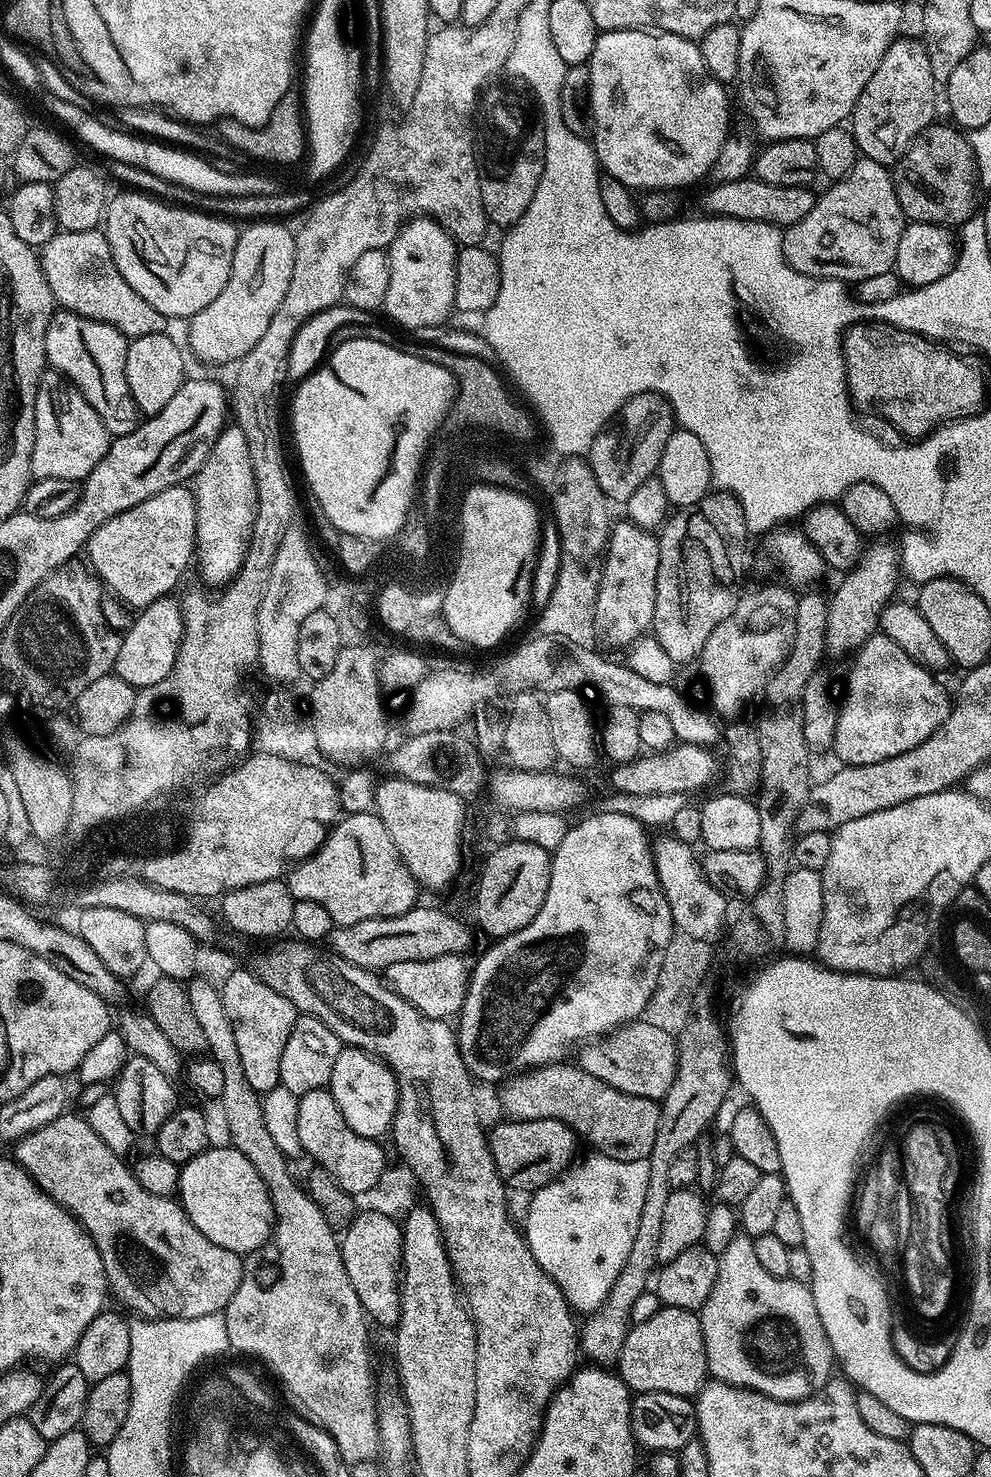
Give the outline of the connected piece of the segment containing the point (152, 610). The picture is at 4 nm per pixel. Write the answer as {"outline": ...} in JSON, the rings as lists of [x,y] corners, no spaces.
{"outline":[[[170,596],[148,604],[137,616],[130,630],[125,631],[121,639],[113,673],[139,690],[169,676],[184,637],[184,618],[179,601]]]}

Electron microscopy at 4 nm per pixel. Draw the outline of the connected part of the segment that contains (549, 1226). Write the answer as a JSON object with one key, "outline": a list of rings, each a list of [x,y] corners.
{"outline":[[[588,1154],[584,1161],[573,1163],[537,1192],[531,1193],[528,1213],[522,1220],[522,1231],[528,1248],[534,1254],[538,1266],[564,1292],[568,1307],[577,1313],[591,1314],[603,1307],[612,1287],[626,1266],[630,1246],[638,1234],[638,1218],[642,1218],[642,1206],[646,1202],[646,1186],[650,1182],[650,1166],[647,1160],[615,1160],[609,1156]]]}

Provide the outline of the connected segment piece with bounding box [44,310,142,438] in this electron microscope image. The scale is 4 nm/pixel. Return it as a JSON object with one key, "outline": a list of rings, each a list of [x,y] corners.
{"outline":[[[67,310],[53,311],[52,321],[46,330],[44,354],[47,363],[55,371],[67,376],[74,387],[86,398],[86,402],[90,402],[90,406],[98,410],[98,418],[102,418],[109,437],[112,438],[130,434],[142,423],[140,407],[130,394],[130,382],[126,382],[126,350],[129,343],[129,337],[123,336],[114,326],[79,316],[78,313]]]}

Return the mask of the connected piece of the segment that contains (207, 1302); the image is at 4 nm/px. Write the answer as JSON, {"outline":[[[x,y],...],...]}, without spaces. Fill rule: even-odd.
{"outline":[[[65,1114],[54,1118],[54,1122],[50,1122],[15,1141],[14,1148],[16,1148],[14,1160],[27,1172],[29,1179],[45,1195],[49,1196],[54,1202],[61,1204],[88,1231],[88,1236],[94,1242],[94,1246],[102,1258],[102,1266],[106,1270],[111,1295],[113,1297],[117,1296],[130,1311],[136,1312],[132,1314],[145,1320],[161,1318],[185,1320],[186,1318],[202,1318],[206,1314],[214,1314],[215,1312],[223,1313],[225,1306],[230,1302],[230,1298],[234,1298],[234,1290],[238,1290],[238,1282],[242,1282],[244,1262],[241,1253],[226,1250],[222,1246],[218,1246],[218,1242],[210,1242],[210,1238],[206,1238],[206,1234],[202,1234],[202,1230],[198,1230],[198,1226],[194,1226],[194,1222],[190,1222],[190,1218],[175,1199],[166,1196],[155,1196],[150,1194],[150,1190],[142,1190],[142,1186],[138,1186],[138,1182],[134,1178],[131,1167],[120,1161],[123,1160],[121,1153],[110,1150],[110,1146],[106,1146],[106,1142],[102,1142],[102,1138],[98,1138],[98,1134],[88,1125],[87,1119],[83,1115],[71,1116],[71,1114]]]}

